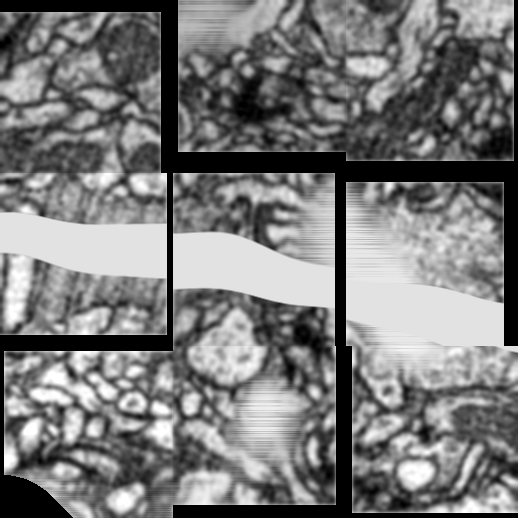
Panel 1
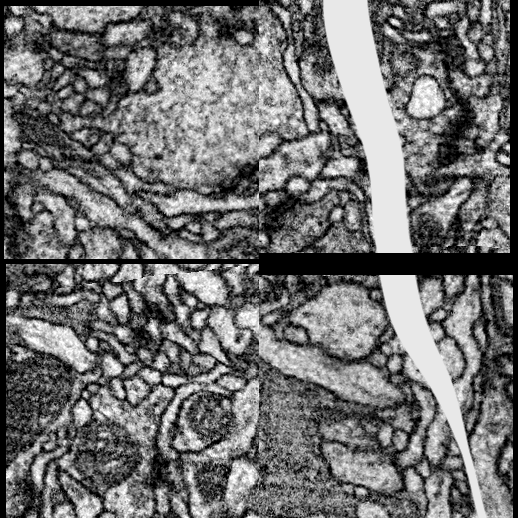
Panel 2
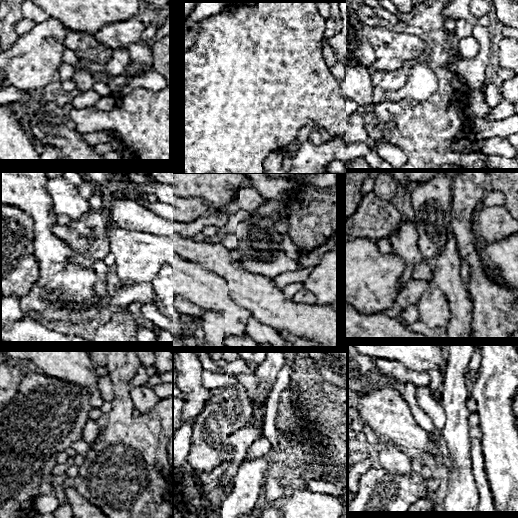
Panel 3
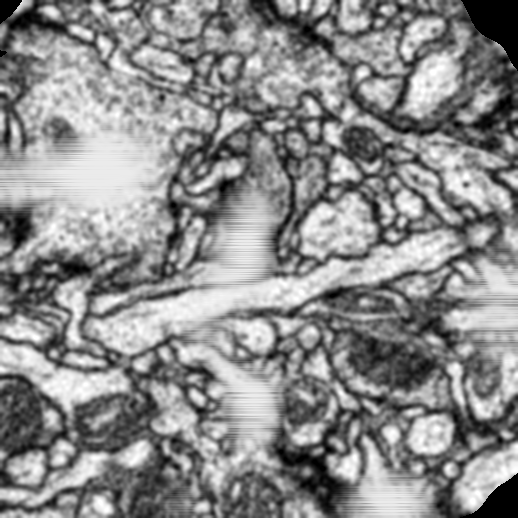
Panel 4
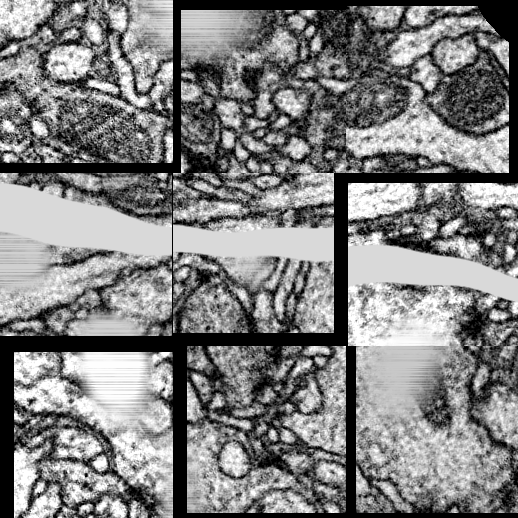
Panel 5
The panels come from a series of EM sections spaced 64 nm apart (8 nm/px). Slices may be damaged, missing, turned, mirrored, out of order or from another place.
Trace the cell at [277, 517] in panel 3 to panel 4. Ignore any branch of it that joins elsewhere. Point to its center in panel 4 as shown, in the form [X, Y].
[417, 468]

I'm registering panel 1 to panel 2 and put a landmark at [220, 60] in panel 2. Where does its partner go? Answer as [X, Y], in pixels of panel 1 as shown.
[487, 266]

